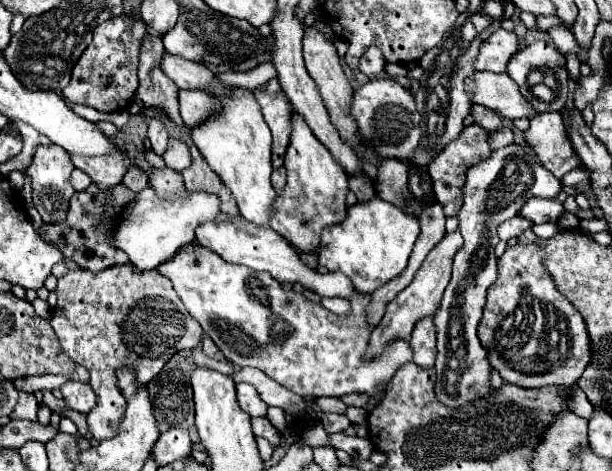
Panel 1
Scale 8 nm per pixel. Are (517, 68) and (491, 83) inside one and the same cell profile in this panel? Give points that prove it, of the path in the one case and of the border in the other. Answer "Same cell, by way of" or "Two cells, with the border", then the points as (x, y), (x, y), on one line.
Two cells, with the border (506, 71), (511, 76), (511, 79), (516, 82), (517, 87), (520, 87), (522, 94), (530, 99), (530, 102), (539, 113)

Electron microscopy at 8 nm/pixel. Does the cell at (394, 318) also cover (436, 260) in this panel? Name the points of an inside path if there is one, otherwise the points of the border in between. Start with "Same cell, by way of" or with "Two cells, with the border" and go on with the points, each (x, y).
Same cell, by way of (399, 318), (426, 298)

